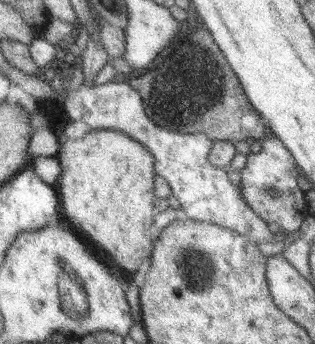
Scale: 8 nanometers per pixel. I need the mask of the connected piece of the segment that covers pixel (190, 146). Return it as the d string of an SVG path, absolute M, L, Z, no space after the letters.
M119 79L100 86L82 83L78 89L68 88L60 96L70 121L82 122L91 130L122 132L146 146L154 155L154 171L170 185L183 217L234 230L254 244L276 241L269 224L248 207L237 186L228 179L226 169L210 164L208 153L214 140L204 134L181 134L156 126L144 112L140 93L129 82Z

